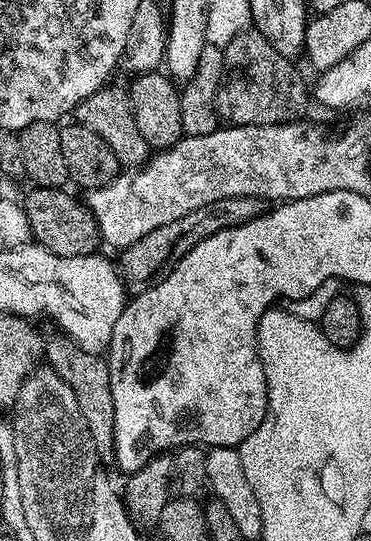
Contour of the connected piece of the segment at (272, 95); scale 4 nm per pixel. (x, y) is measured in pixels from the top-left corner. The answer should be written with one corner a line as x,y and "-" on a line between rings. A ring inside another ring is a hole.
256,30
236,34
222,53
224,70
222,85
218,88
218,114
227,125
268,126
269,124
293,124
301,121
306,112
308,84
302,81
294,69
295,61
280,54
268,38

